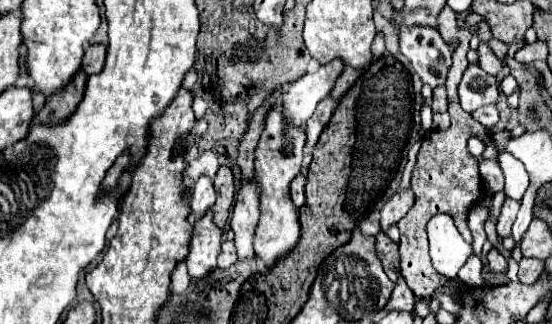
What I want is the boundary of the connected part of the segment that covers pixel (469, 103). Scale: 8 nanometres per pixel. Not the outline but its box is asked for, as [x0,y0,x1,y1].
[458,64,500,114]

